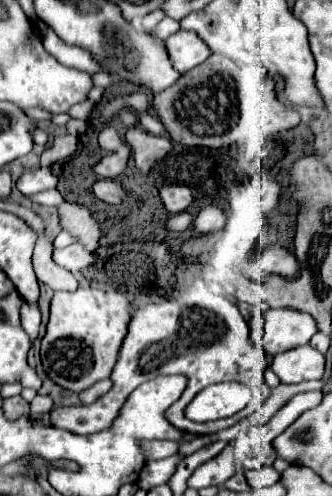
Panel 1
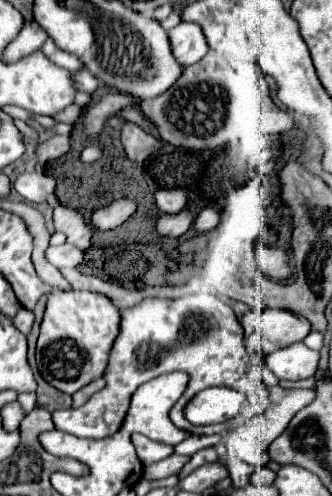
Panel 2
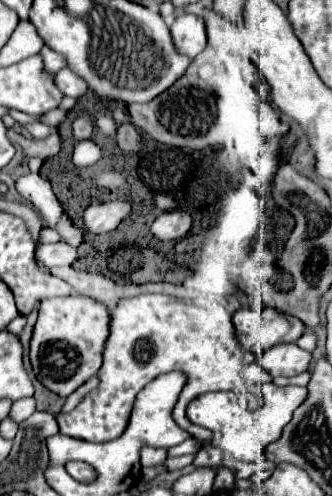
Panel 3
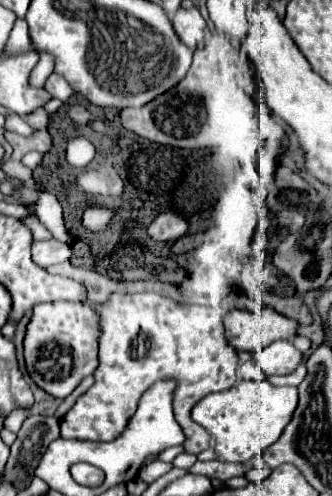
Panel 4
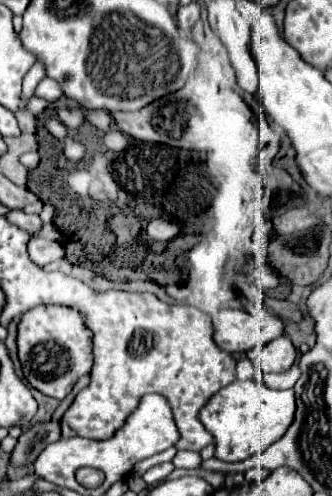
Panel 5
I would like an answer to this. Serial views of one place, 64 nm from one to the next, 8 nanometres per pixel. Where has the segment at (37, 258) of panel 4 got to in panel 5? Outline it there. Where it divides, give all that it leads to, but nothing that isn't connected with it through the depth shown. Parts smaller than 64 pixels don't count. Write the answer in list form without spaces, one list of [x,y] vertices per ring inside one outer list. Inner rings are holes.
[[[30,238],[28,254],[34,264],[46,266],[54,260],[60,260],[64,256],[64,248],[60,242],[52,242],[52,240],[44,240],[44,238]]]

